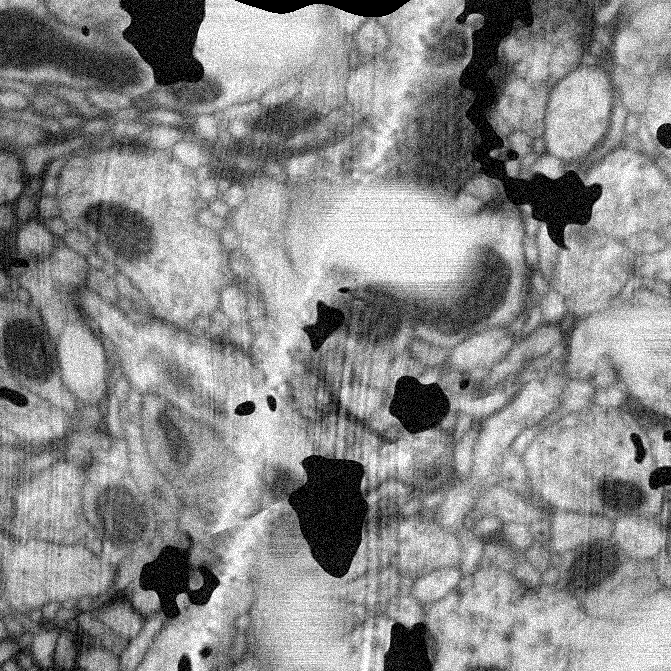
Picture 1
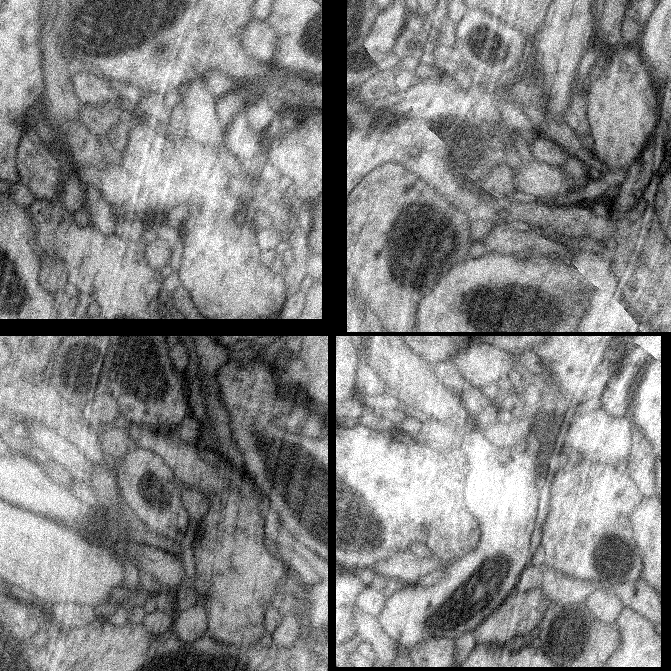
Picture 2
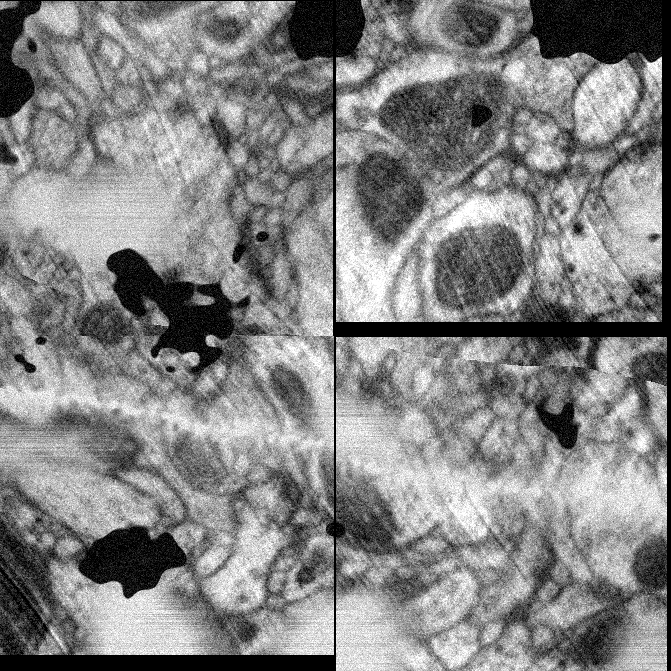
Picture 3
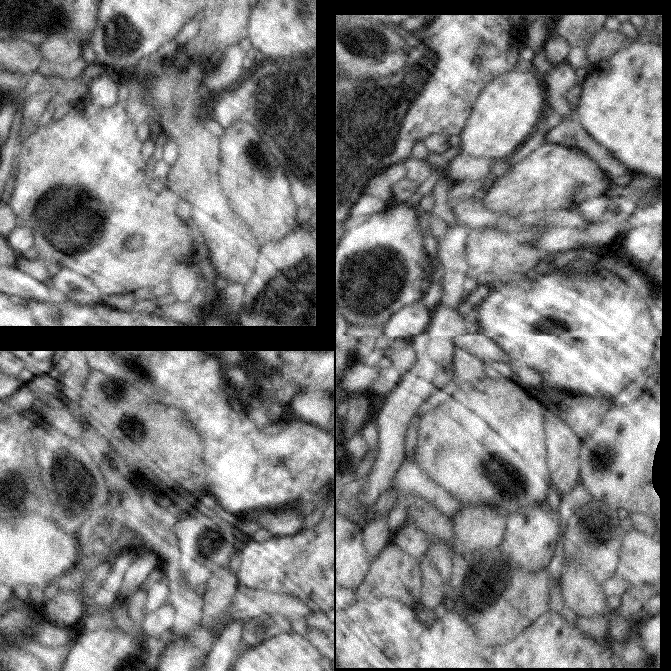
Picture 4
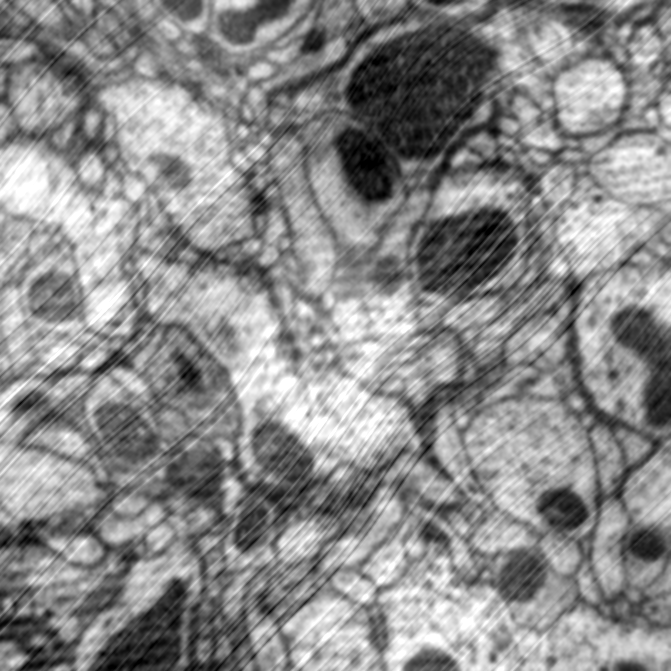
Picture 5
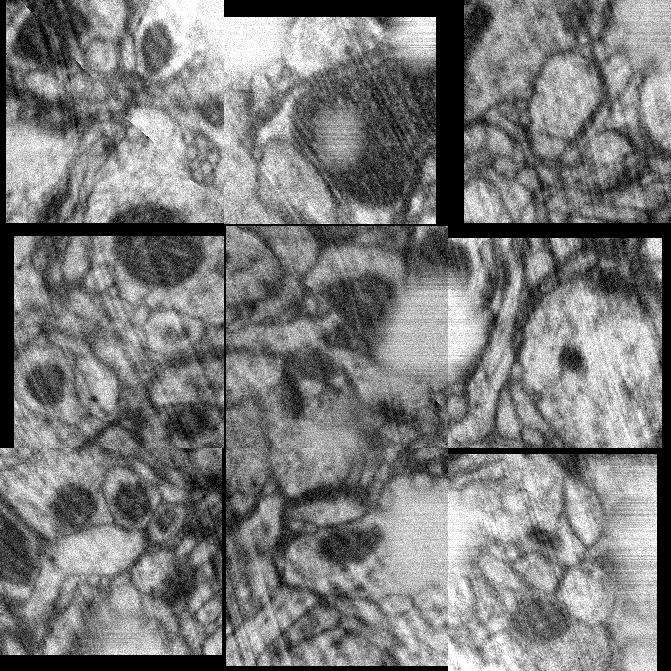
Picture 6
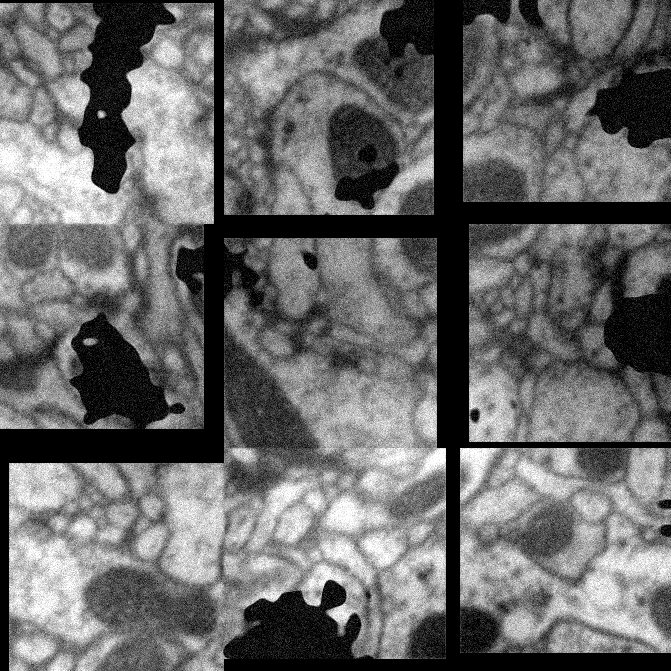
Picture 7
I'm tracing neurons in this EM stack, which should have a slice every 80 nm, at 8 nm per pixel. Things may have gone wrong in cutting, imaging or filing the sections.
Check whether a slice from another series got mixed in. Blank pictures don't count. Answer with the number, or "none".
none

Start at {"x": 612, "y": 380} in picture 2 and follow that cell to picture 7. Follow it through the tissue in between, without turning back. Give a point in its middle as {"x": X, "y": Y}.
{"x": 602, "y": 311}

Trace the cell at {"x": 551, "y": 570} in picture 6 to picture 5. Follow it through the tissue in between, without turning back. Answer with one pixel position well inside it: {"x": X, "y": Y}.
{"x": 501, "y": 531}

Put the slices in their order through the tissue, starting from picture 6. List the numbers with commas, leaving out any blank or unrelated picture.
6, 4, 1, 5, 3, 7, 2

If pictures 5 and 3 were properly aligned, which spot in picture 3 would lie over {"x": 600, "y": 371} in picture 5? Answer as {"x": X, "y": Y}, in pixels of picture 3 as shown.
{"x": 662, "y": 411}

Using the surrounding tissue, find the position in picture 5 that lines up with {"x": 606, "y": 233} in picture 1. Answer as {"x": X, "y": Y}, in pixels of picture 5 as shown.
{"x": 616, "y": 198}

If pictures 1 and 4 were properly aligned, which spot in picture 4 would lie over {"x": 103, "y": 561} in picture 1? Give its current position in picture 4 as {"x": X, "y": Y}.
{"x": 52, "y": 536}

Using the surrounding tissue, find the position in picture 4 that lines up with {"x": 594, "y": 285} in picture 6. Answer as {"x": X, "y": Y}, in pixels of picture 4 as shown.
{"x": 578, "y": 274}

